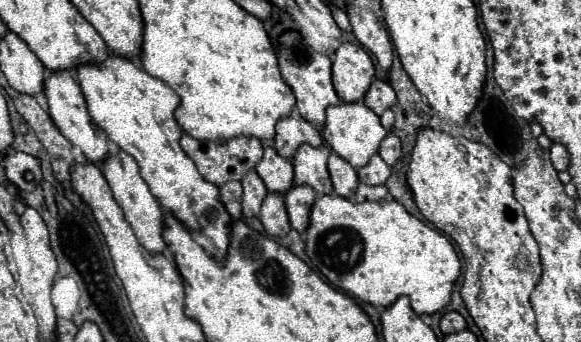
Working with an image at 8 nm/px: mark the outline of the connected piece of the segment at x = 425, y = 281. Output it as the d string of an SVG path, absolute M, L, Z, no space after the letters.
M318 194L304 242L310 262L332 286L376 306L388 306L406 294L416 314L444 308L462 268L448 238L408 214L396 200L352 202L338 194Z

